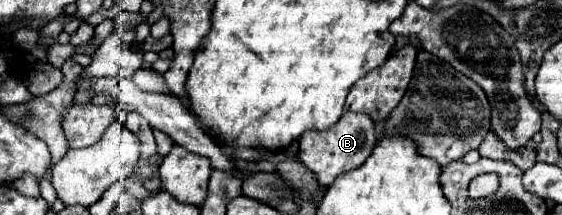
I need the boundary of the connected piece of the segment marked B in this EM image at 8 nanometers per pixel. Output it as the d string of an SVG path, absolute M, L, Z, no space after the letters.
M347 110L337 124L325 130L307 130L299 138L299 154L301 162L305 162L309 170L317 172L317 180L321 180L321 186L329 186L339 174L359 168L361 162L365 162L367 156L371 154L375 142L377 142L375 122L369 116L365 116L365 112Z

